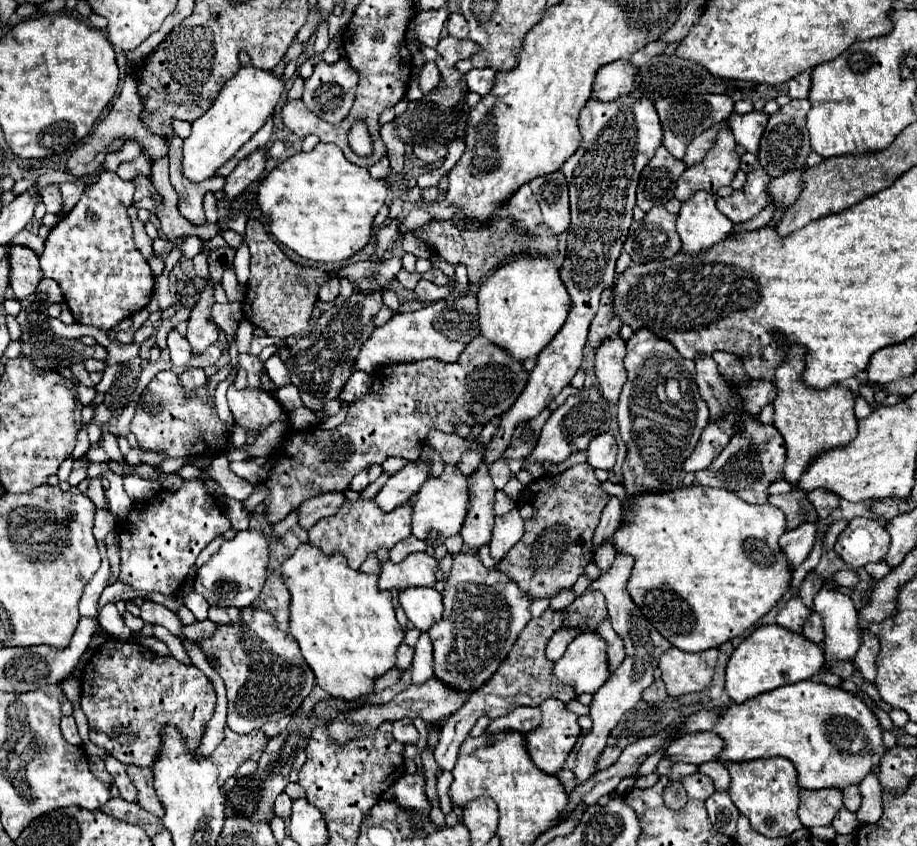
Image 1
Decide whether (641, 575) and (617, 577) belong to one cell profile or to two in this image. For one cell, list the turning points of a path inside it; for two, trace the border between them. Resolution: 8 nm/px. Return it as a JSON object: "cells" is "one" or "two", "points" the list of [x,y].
{"cells":"two","points":[[616,552],[633,556],[634,565],[627,583],[627,591],[633,603],[641,610],[641,613],[648,619],[648,622],[657,628]]}

